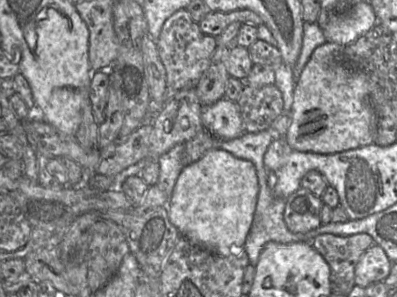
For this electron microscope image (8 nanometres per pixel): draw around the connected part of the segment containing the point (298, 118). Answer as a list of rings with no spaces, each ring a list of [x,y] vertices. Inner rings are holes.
[[[328,41],[318,46],[297,80],[292,108],[289,113],[283,113],[291,117],[285,140],[296,151],[334,154],[374,143],[377,134],[377,116],[370,99],[368,79],[363,71],[350,68],[343,62],[343,47],[345,46]]]

